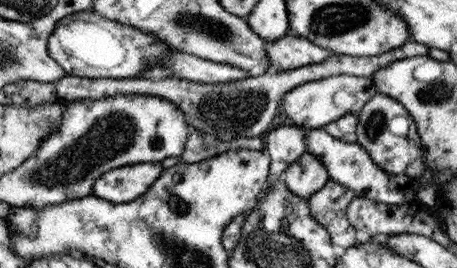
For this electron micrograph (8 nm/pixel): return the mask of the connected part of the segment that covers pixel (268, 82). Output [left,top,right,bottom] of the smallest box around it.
[54,38,429,147]

